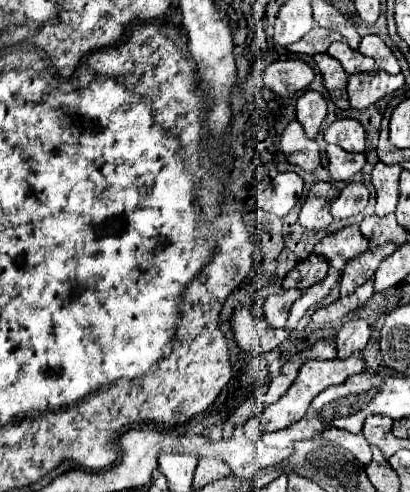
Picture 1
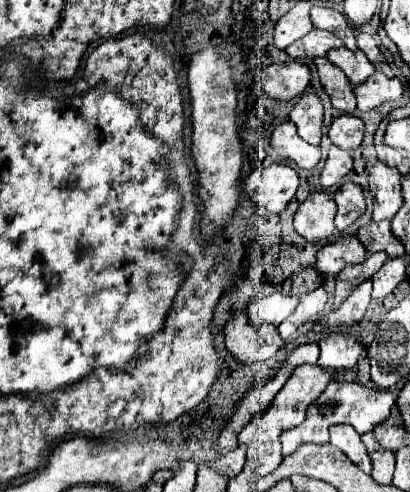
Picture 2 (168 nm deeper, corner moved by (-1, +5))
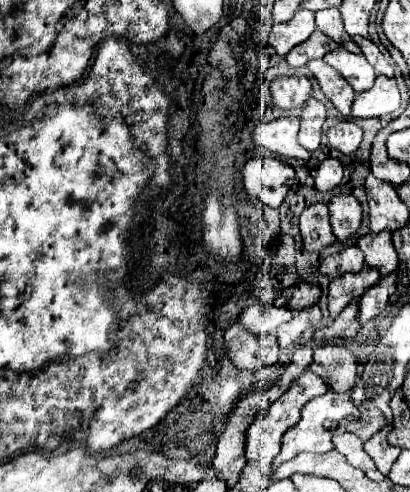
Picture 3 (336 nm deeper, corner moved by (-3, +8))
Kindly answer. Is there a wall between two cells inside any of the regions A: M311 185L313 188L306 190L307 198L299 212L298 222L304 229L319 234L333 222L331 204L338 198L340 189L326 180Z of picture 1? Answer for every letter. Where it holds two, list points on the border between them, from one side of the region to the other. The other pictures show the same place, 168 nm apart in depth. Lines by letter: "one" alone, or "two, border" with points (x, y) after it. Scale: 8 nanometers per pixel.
A: one

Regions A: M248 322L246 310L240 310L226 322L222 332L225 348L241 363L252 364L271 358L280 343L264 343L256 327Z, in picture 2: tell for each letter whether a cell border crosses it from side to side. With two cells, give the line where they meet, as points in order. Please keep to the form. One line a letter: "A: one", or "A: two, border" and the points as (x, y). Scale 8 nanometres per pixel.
A: one

